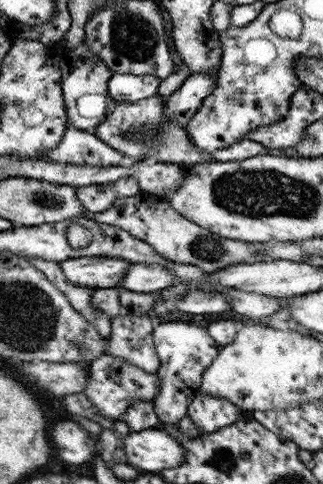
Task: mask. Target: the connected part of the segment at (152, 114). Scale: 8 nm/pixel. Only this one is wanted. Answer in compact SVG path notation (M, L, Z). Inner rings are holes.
M154 94L146 99L135 102L121 102L106 115L106 121L93 132L100 139L105 140L110 147L121 152L127 161L155 161L178 165L212 163L216 159L211 153L206 153L193 145L189 137L186 123L174 122L164 116L166 98Z

